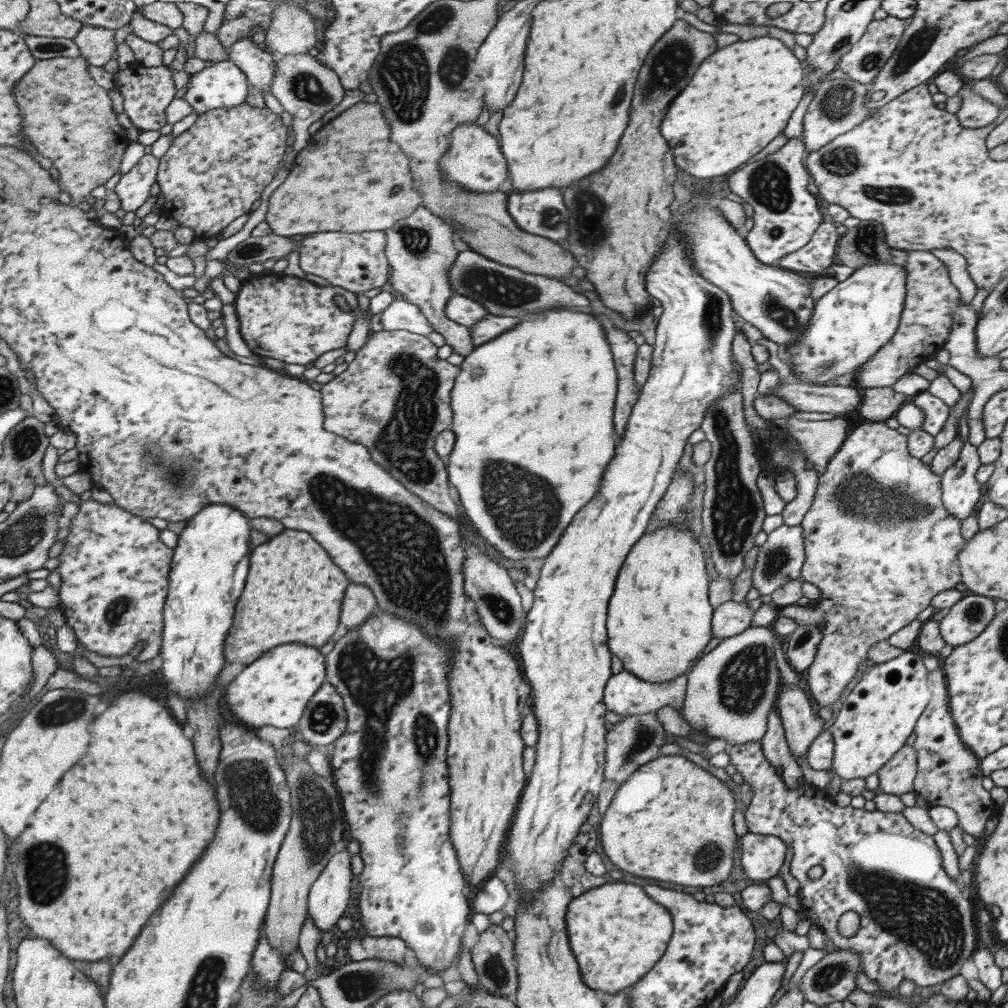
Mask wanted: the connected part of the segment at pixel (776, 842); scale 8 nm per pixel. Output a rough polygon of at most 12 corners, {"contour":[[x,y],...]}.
{"contour":[[776,836],[737,838],[739,864],[747,878],[776,875],[786,844]]}

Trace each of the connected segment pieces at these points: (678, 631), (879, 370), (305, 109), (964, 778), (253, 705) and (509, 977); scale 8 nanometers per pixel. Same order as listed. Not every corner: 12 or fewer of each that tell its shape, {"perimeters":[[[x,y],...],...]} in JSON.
{"perimeters":[[[687,529],[646,532],[619,567],[606,645],[650,683],[711,645]],[[909,250],[893,336],[855,372],[891,387],[937,353],[961,303],[946,266]],[[307,53],[278,56],[269,92],[292,116],[293,154],[341,102],[335,72]],[[942,669],[913,727],[912,791],[979,842],[996,804],[957,734]],[[281,644],[223,695],[233,716],[294,729],[325,655]],[[497,924],[478,934],[470,954],[477,985],[515,997],[511,934]]]}

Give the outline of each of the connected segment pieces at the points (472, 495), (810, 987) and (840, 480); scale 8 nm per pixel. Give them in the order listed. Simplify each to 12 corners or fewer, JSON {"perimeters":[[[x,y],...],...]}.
{"perimeters":[[[563,306],[450,390],[460,510],[545,558],[601,490],[617,375]],[[836,948],[801,976],[817,1006],[855,990],[861,955]],[[883,421],[801,519],[806,668],[831,707],[871,644],[961,573],[940,476]]]}

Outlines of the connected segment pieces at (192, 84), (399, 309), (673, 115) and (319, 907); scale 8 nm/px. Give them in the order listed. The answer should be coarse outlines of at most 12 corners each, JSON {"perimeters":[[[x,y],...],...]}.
{"perimeters":[[[219,61],[190,76],[183,99],[198,113],[244,103],[248,85]],[[397,296],[378,314],[383,330],[427,336],[420,308]],[[775,38],[699,64],[661,122],[677,168],[737,170],[801,100]],[[346,848],[329,857],[307,897],[320,932],[345,915],[351,888]]]}

